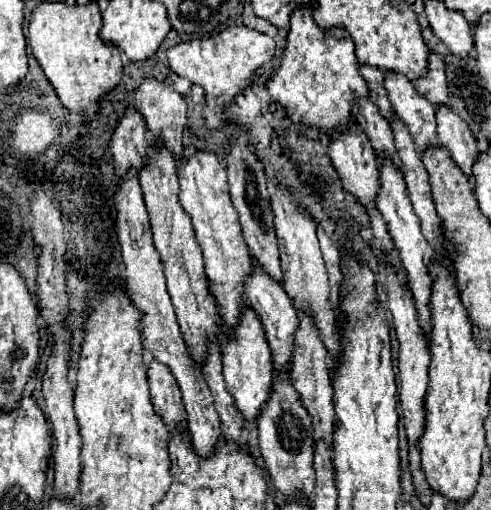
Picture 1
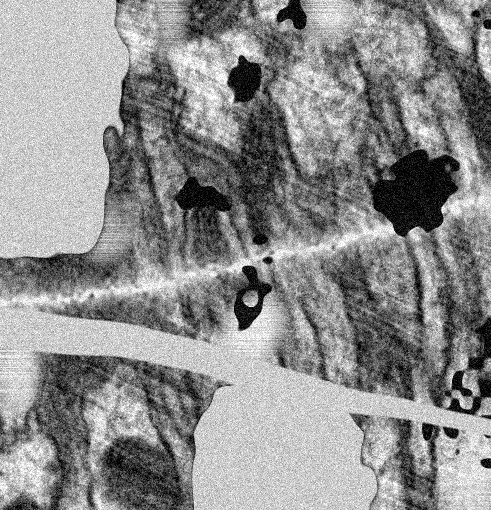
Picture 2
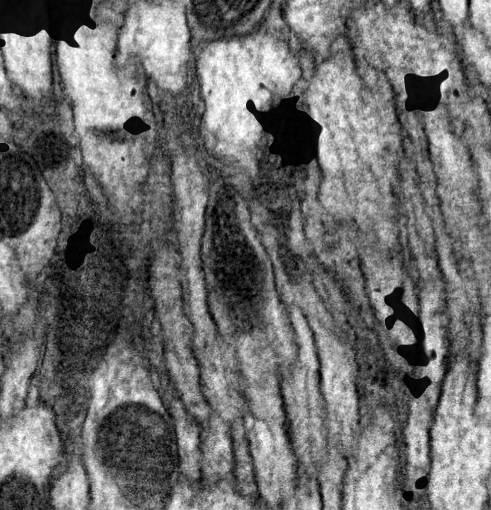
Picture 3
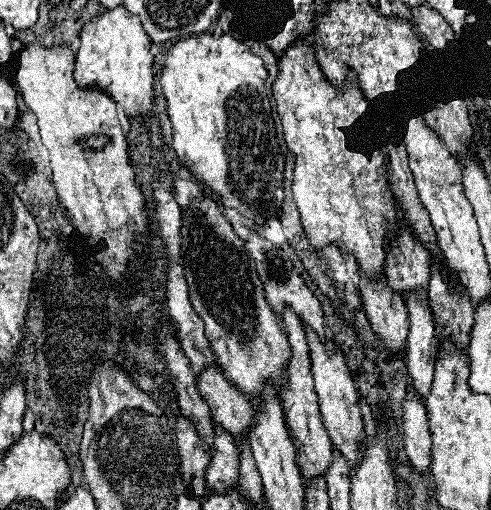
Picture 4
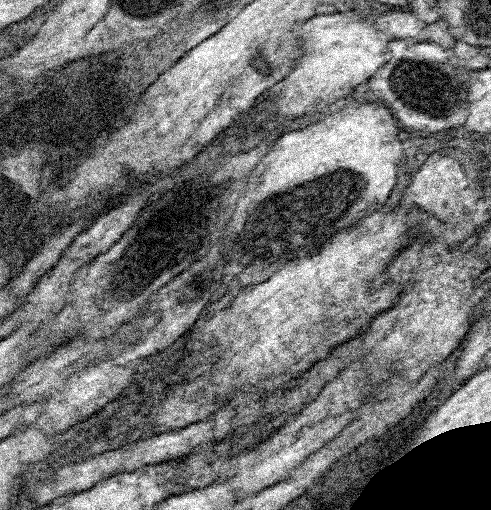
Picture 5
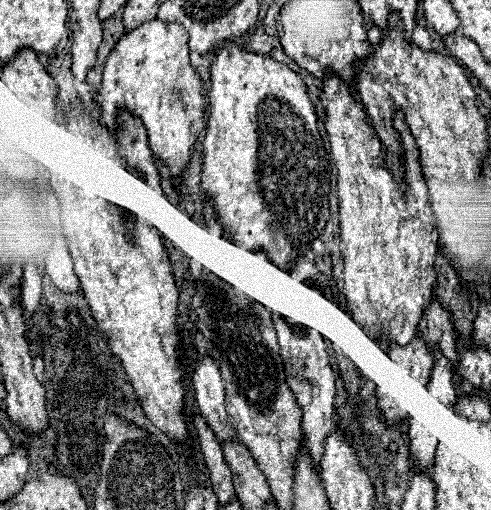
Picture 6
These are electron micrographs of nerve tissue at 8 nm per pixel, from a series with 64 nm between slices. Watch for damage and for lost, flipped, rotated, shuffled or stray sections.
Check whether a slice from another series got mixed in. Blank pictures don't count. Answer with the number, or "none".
none

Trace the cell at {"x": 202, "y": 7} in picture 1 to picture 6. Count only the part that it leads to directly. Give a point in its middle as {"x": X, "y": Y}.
{"x": 214, "y": 2}

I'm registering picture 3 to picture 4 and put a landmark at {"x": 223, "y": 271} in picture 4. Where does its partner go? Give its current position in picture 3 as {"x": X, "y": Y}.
{"x": 240, "y": 276}

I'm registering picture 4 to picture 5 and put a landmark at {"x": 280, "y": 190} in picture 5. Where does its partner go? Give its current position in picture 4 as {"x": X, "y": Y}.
{"x": 223, "y": 169}

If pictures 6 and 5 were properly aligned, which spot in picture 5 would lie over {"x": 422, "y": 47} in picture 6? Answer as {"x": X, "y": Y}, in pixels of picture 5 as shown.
{"x": 463, "y": 301}

